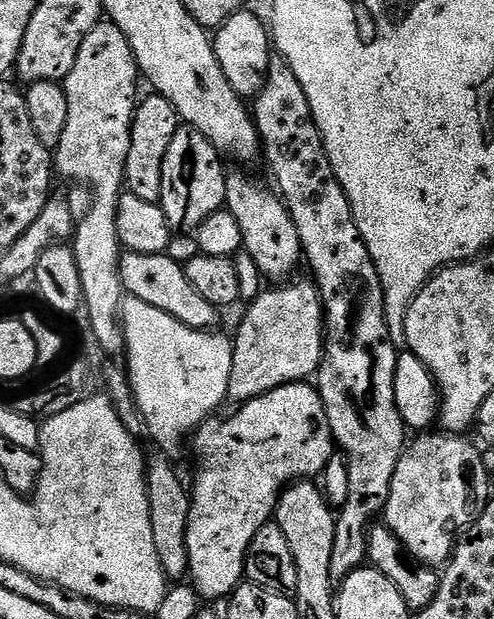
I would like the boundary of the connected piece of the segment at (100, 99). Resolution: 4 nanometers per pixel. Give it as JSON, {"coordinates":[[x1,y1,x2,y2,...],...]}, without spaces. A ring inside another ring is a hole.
{"coordinates":[[101,20,91,35,83,39,75,67,71,67,71,75,67,75,63,82,67,91,67,127,55,150,55,169,67,180,93,188,93,202,85,218,76,222,71,248,79,267,83,305,86,310,89,308,89,329,98,347,110,357,101,369,105,376,104,392,115,407,123,427,127,427,133,437,140,438,146,432,145,417,133,399,133,385,129,382,125,331,120,318,123,250,119,231,115,231,117,204,125,184,127,151,131,147,133,112,139,104,137,81,137,60,131,51,131,43,127,43,127,35,123,35,112,21]]}

